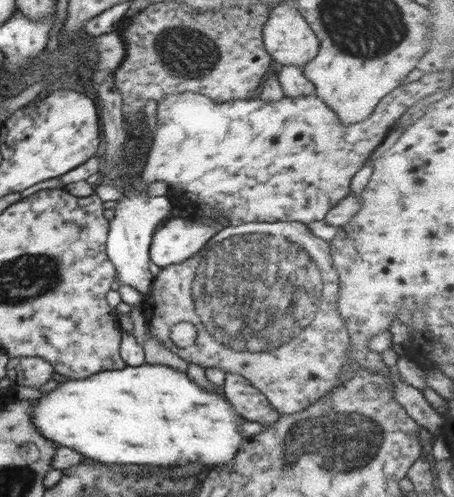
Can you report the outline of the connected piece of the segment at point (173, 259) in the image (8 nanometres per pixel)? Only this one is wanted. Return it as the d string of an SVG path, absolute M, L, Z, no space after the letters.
M174 216L154 233L150 259L160 269L182 263L202 251L217 234L216 228L196 223L193 216Z

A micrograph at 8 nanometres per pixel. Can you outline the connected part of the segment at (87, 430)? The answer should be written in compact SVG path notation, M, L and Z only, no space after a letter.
M142 364L124 369L101 371L80 380L58 383L56 389L38 400L34 406L34 426L48 440L73 448L87 460L106 464L170 464L188 465L201 462L205 467L230 464L246 438L241 431L241 416L219 389L206 390L188 378L185 372L160 366Z

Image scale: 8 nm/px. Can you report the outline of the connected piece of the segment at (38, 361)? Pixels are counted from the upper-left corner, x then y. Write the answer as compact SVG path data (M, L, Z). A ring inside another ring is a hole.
M40 356L10 358L6 371L13 386L32 386L37 389L51 380L55 372L49 362Z

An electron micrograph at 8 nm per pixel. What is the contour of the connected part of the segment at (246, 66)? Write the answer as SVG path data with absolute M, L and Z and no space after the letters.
M166 1L162 3L154 3L149 5L144 10L140 11L132 19L132 21L119 21L116 32L122 36L123 43L125 44L125 58L122 59L120 66L116 68L115 75L115 85L121 91L123 98L123 116L128 118L129 123L132 126L138 126L142 122L142 112L146 103L150 98L158 96L158 98L166 98L168 94L178 94L184 92L198 92L198 94L204 94L208 96L212 102L223 103L229 100L240 99L248 100L252 94L256 94L262 78L264 78L264 73L268 70L270 62L272 62L272 57L270 53L265 49L263 43L263 29L264 24L268 20L269 12L266 9L266 4L257 2L256 4L249 4L248 6L225 6L225 8L219 8L219 10L205 10L202 16L196 16L195 10L193 8L186 8L181 6L177 2Z

